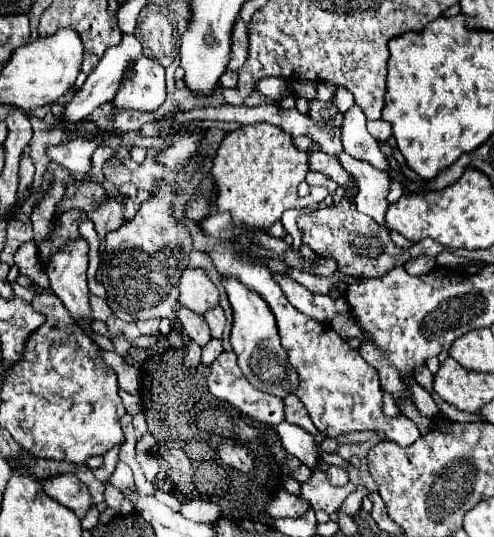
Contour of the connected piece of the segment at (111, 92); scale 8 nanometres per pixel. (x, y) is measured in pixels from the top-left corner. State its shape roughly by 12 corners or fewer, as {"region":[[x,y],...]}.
{"region":[[134,34],[108,48],[66,104],[68,120],[112,102],[128,66],[142,56]]}

